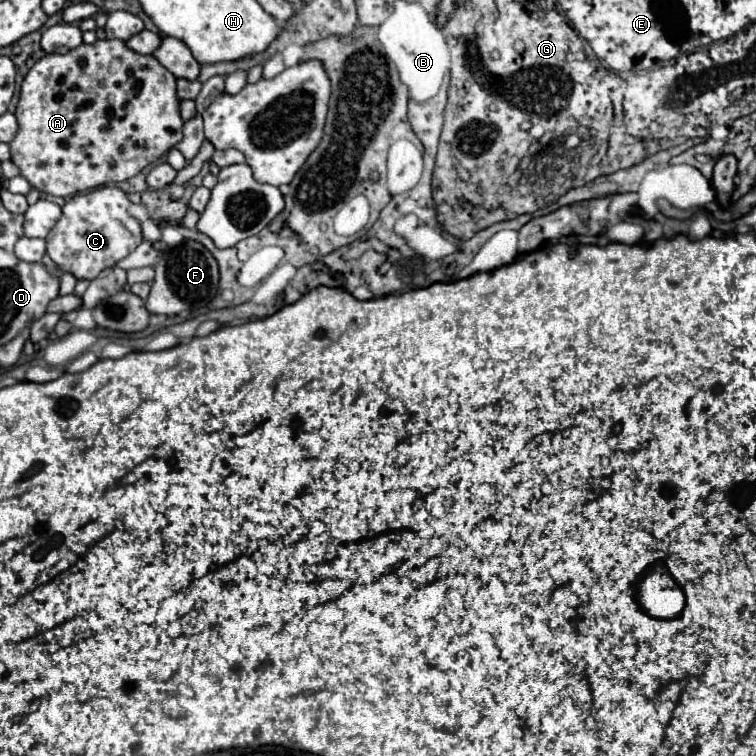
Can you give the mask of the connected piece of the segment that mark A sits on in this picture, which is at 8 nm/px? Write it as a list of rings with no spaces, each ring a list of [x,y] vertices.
[[[104,39],[104,41],[96,41],[92,45],[82,43],[82,45],[78,45],[76,49],[70,49],[64,55],[62,53],[48,53],[40,61],[34,63],[34,67],[28,71],[28,75],[24,77],[24,81],[20,85],[20,99],[18,99],[18,107],[16,107],[18,133],[10,141],[12,161],[20,169],[20,175],[32,187],[36,187],[42,193],[60,195],[60,197],[84,193],[84,191],[90,191],[94,187],[108,185],[112,181],[124,181],[128,177],[138,175],[144,167],[152,165],[154,161],[158,161],[168,149],[172,149],[182,139],[182,123],[184,121],[178,115],[178,105],[180,105],[180,99],[176,95],[176,77],[170,75],[170,71],[166,71],[152,55],[138,55],[138,53],[130,51],[126,47],[126,43],[120,41],[120,39]]]

